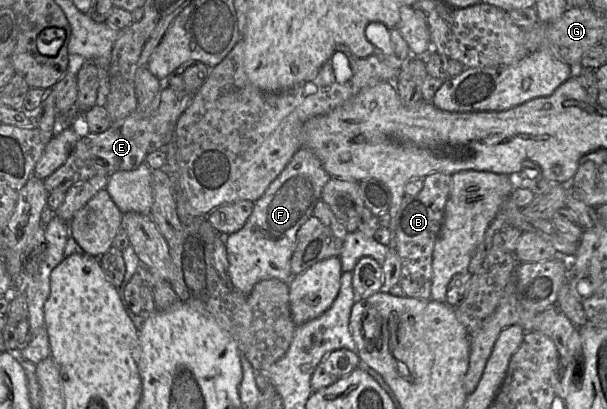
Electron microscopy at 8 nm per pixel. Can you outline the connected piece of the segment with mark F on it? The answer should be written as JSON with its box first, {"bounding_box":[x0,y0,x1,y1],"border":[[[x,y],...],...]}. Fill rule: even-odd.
{"bounding_box":[225,147,330,295],"border":[[[301,147],[294,154],[265,193],[254,202],[245,225],[225,237],[228,273],[235,289],[248,295],[258,282],[273,278],[289,284],[293,277],[290,261],[297,232],[313,216],[314,207],[322,199],[322,190],[330,179],[310,149]]]}

